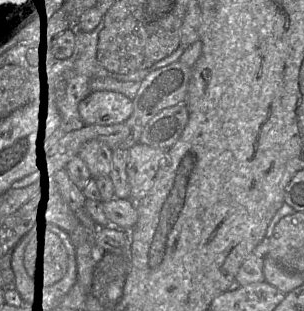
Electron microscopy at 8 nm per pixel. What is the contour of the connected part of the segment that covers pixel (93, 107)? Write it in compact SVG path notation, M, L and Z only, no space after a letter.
M95 91L79 105L84 124L113 125L127 120L133 112L133 100L115 91Z

